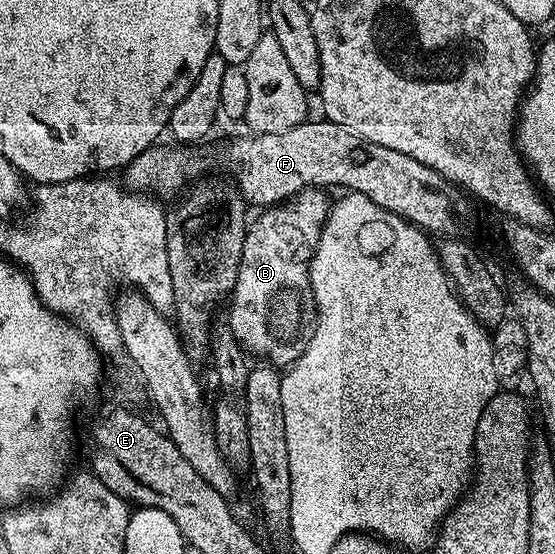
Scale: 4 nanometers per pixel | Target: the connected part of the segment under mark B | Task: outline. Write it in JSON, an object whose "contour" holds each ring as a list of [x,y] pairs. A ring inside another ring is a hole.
{"contour":[[[313,187],[310,189],[304,189],[302,192],[296,194],[295,197],[275,206],[268,207],[263,210],[264,213],[255,222],[254,220],[249,224],[248,232],[244,234],[244,246],[242,247],[242,263],[238,267],[238,279],[236,285],[232,288],[230,294],[230,302],[232,306],[228,309],[228,320],[226,320],[226,326],[233,333],[234,339],[240,346],[243,346],[249,354],[253,353],[268,353],[267,360],[271,364],[277,367],[287,367],[292,364],[293,361],[297,361],[300,358],[300,352],[303,351],[306,338],[311,334],[314,328],[314,322],[316,319],[316,302],[312,299],[310,292],[312,284],[308,278],[308,265],[312,261],[312,257],[316,253],[316,244],[320,238],[320,226],[324,224],[324,220],[328,218],[328,210],[330,208],[330,201],[327,201],[323,197],[319,188]]]}

